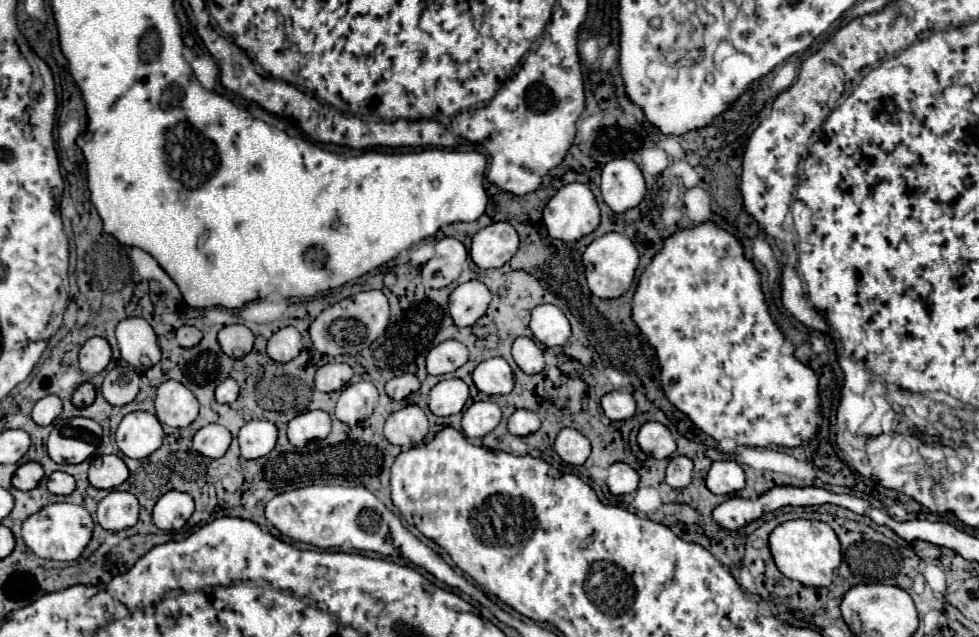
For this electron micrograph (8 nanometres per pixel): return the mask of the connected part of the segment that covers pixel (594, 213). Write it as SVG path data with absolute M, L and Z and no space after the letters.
M573 182L563 186L545 206L543 222L551 238L575 242L599 226L599 206L589 186Z

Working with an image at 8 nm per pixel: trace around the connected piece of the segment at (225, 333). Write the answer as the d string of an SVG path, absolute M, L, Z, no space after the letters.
M241 324L225 326L225 328L221 328L221 332L219 332L221 350L223 350L227 356L233 356L233 358L241 358L241 356L245 356L247 352L251 352L253 340L255 340L253 332L251 332L247 326L241 326Z

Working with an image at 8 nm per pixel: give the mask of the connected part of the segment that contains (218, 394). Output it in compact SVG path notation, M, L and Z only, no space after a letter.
M233 378L223 380L215 390L215 398L221 404L233 404L237 400L237 396L239 396L239 384Z

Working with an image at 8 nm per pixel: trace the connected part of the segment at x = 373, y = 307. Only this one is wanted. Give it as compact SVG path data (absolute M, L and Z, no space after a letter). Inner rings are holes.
M381 290L359 292L351 298L343 298L337 304L325 308L309 326L313 348L321 354L341 356L341 354L359 354L371 342L375 342L387 328L389 322L389 302Z

